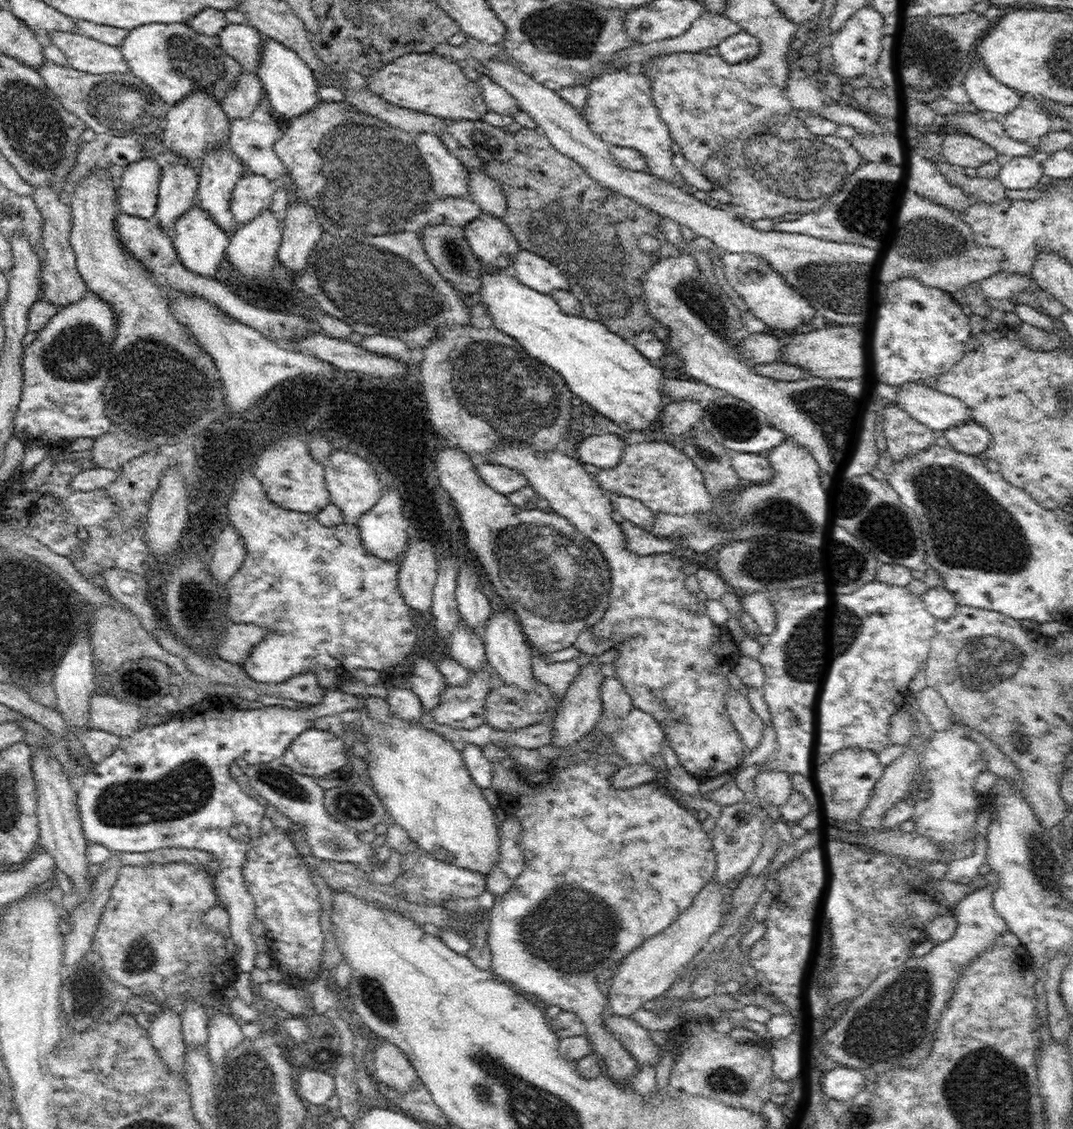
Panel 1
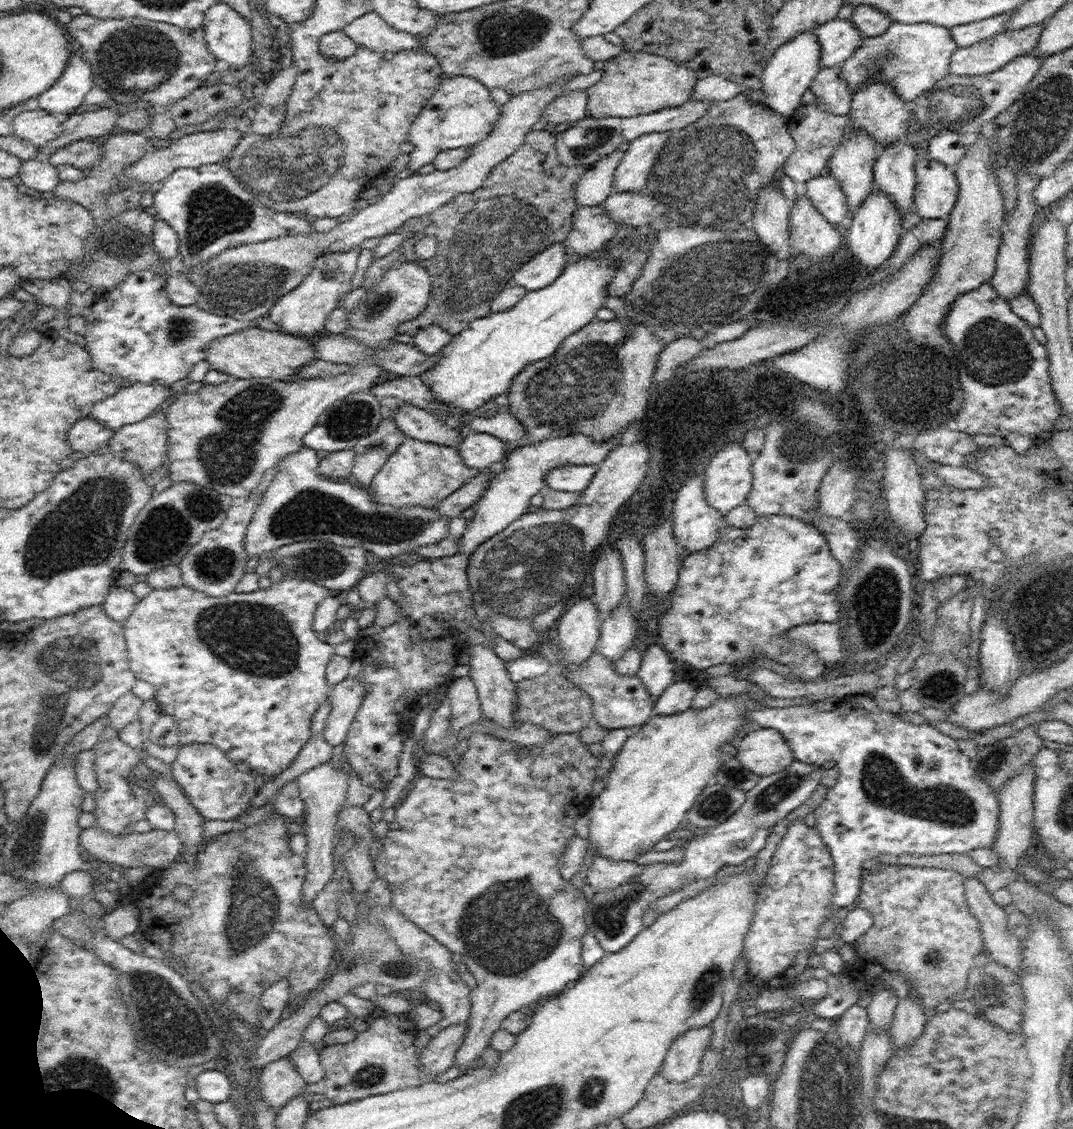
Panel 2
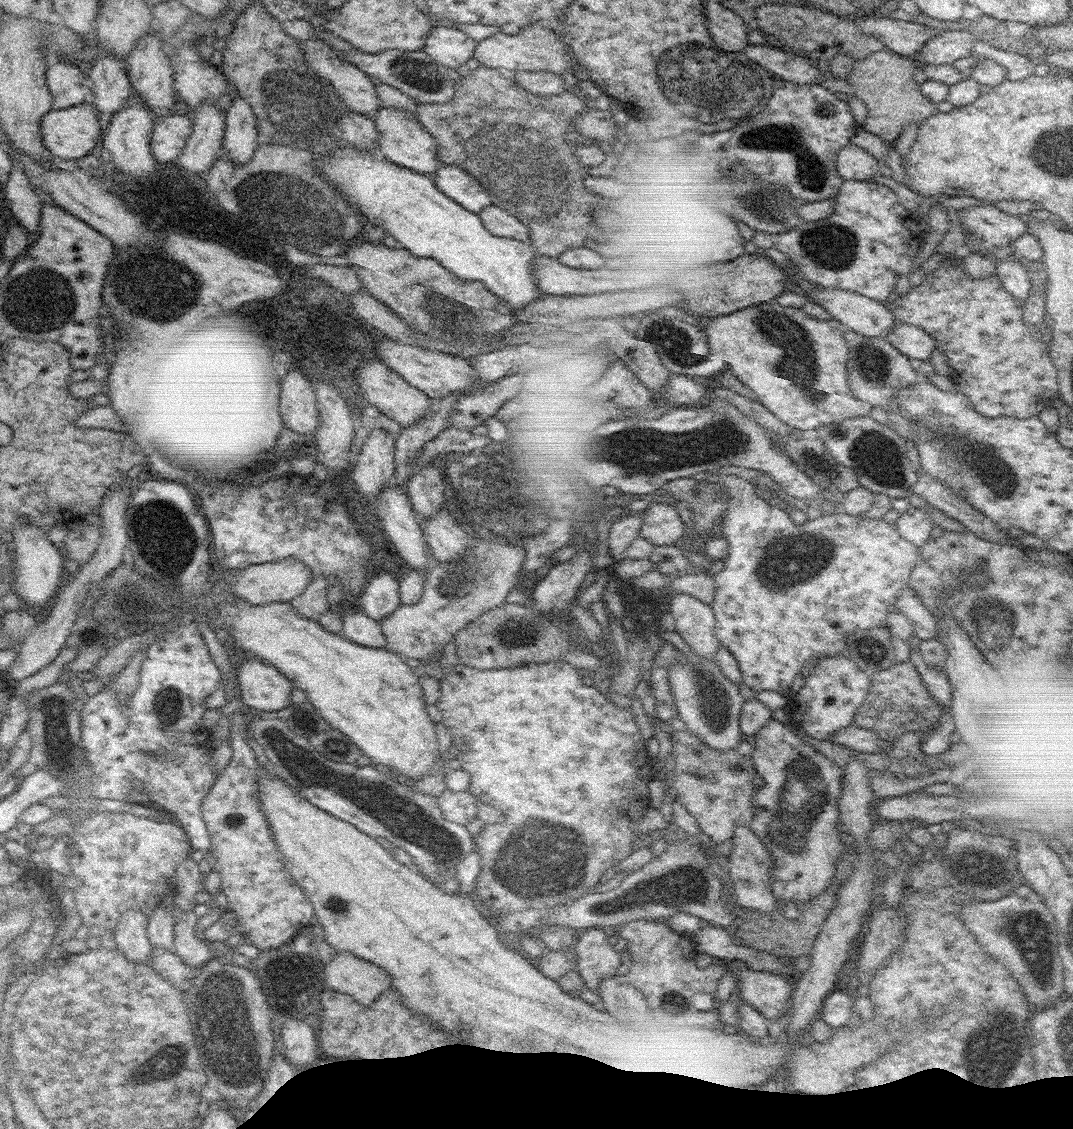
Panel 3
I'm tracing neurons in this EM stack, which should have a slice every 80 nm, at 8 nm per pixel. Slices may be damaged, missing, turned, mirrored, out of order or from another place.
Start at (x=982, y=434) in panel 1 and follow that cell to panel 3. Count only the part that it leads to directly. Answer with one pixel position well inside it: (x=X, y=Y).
(x=912, y=342)

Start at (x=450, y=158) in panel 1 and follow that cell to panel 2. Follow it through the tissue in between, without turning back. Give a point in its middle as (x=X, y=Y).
(x=631, y=174)

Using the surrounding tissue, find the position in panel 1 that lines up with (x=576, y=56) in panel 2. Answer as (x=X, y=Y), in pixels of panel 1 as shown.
(x=499, y=56)

